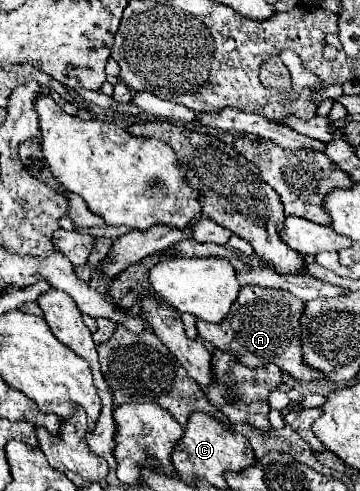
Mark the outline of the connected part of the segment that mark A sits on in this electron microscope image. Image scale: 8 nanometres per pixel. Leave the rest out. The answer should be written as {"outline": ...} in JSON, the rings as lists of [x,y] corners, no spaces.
{"outline":[[[242,286],[236,302],[232,304],[228,316],[220,324],[196,322],[198,334],[214,344],[216,348],[234,354],[244,366],[258,368],[268,362],[276,364],[282,372],[290,374],[296,380],[318,380],[320,372],[308,368],[302,362],[300,348],[300,314],[304,302],[294,298],[286,290],[270,290],[260,286]]]}

